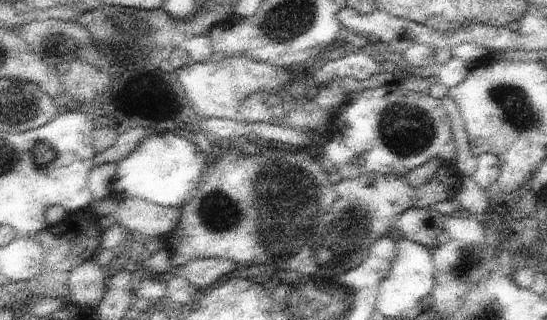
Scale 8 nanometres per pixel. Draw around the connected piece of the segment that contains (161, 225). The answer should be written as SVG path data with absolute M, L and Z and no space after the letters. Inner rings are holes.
M128 197L126 201L116 202L114 218L130 233L136 232L149 238L168 237L180 221L181 208Z

